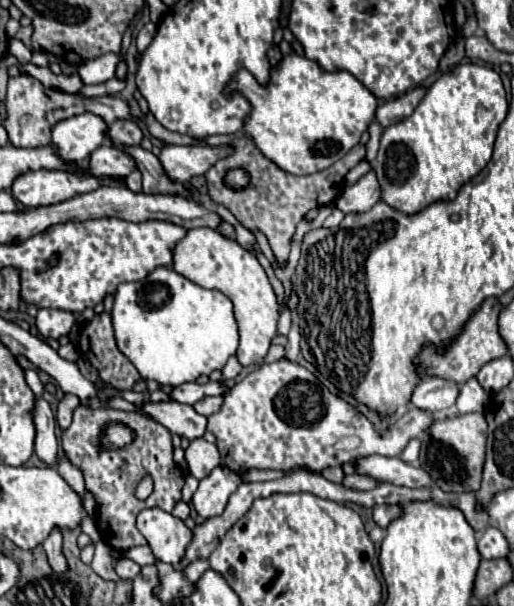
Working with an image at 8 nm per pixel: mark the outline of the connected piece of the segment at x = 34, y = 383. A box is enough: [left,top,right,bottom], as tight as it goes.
[26,369,44,397]

